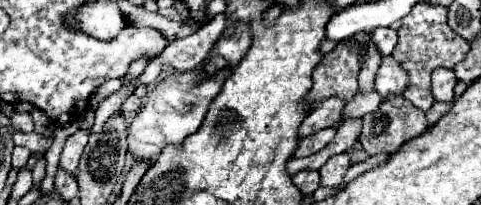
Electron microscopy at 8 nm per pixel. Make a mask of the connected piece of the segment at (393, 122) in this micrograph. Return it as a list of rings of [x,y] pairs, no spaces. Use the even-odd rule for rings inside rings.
[[[387,97],[387,101],[381,101],[377,111],[367,113],[363,117],[363,133],[361,133],[359,141],[369,155],[395,153],[401,145],[405,145],[409,139],[419,137],[427,129],[429,129],[429,123],[421,109],[411,105],[405,97]]]

